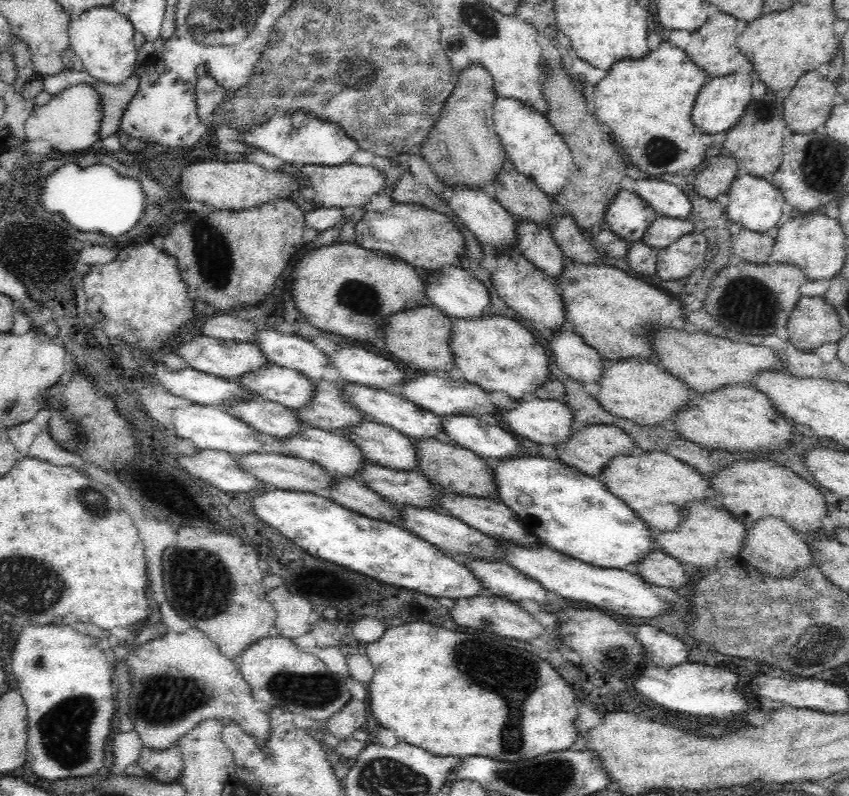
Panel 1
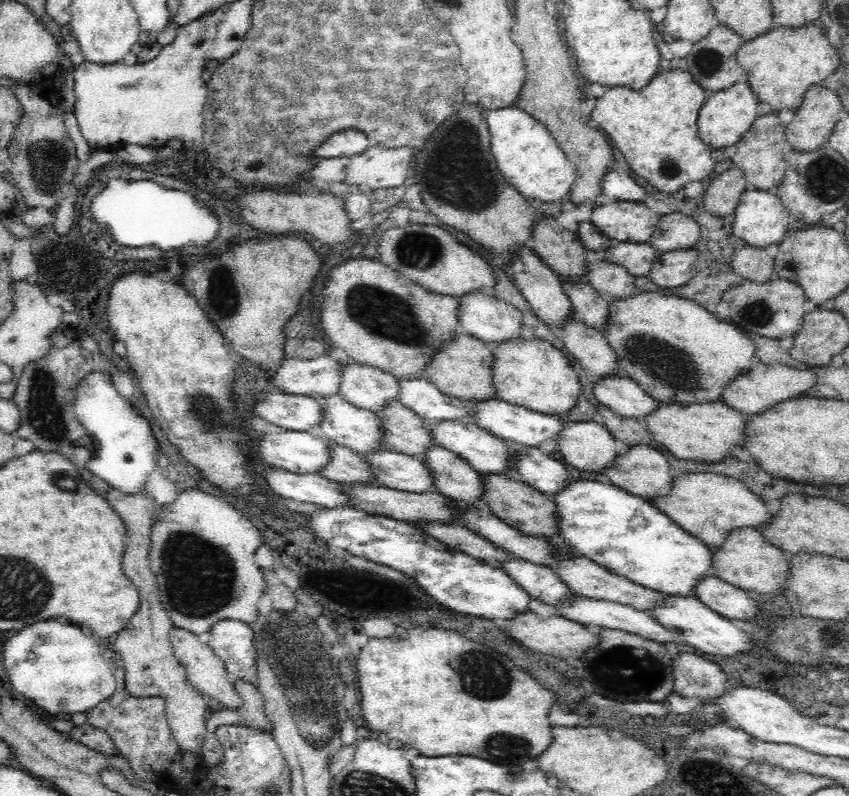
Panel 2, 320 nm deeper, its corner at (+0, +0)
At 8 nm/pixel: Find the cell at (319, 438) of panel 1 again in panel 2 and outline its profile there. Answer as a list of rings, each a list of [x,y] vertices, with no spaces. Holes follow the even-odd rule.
[[[382,449],[366,456],[377,484],[407,493],[437,490],[435,478],[424,458]]]

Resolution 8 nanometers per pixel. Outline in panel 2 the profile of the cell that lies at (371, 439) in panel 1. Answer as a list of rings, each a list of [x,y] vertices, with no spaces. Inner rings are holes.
[[[434,444],[423,458],[433,472],[437,492],[466,505],[474,505],[481,499],[485,491],[482,473],[456,453]]]

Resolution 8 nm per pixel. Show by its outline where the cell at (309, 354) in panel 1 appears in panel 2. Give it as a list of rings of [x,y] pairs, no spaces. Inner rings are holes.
[[[358,363],[344,366],[341,385],[344,401],[378,415],[386,405],[400,400],[399,380],[372,366]]]

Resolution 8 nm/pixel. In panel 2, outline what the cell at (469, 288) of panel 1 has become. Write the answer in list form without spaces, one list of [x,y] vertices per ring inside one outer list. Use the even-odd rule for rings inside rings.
[[[484,291],[459,299],[460,329],[488,345],[522,338],[524,317],[520,310]]]

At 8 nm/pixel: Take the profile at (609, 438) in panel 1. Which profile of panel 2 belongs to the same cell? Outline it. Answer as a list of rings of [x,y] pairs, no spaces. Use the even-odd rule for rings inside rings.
[[[646,444],[633,446],[629,452],[620,454],[613,465],[605,470],[605,474],[612,480],[612,485],[644,500],[662,498],[670,494],[675,480],[670,473],[670,463],[663,453]]]

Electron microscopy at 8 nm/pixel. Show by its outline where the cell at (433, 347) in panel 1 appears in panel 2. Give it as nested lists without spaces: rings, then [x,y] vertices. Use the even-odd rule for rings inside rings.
[[[462,333],[446,341],[426,367],[427,378],[433,382],[442,394],[460,401],[484,402],[496,400],[493,385],[493,352],[485,342],[473,335]]]

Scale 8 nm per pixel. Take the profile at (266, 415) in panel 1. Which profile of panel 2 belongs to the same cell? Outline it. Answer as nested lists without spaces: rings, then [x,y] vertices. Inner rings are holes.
[[[336,444],[331,446],[331,461],[321,470],[321,475],[346,485],[381,485],[377,484],[366,456]]]

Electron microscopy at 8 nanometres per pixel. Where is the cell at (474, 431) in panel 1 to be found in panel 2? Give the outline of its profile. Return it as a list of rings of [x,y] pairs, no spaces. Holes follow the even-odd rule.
[[[539,448],[516,449],[513,460],[517,479],[549,497],[555,498],[573,482],[564,462],[549,457]]]

